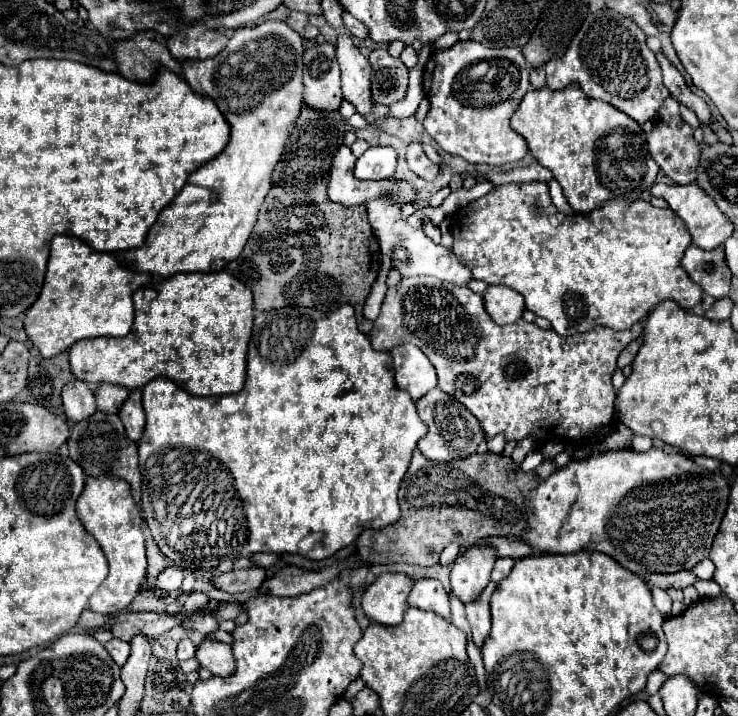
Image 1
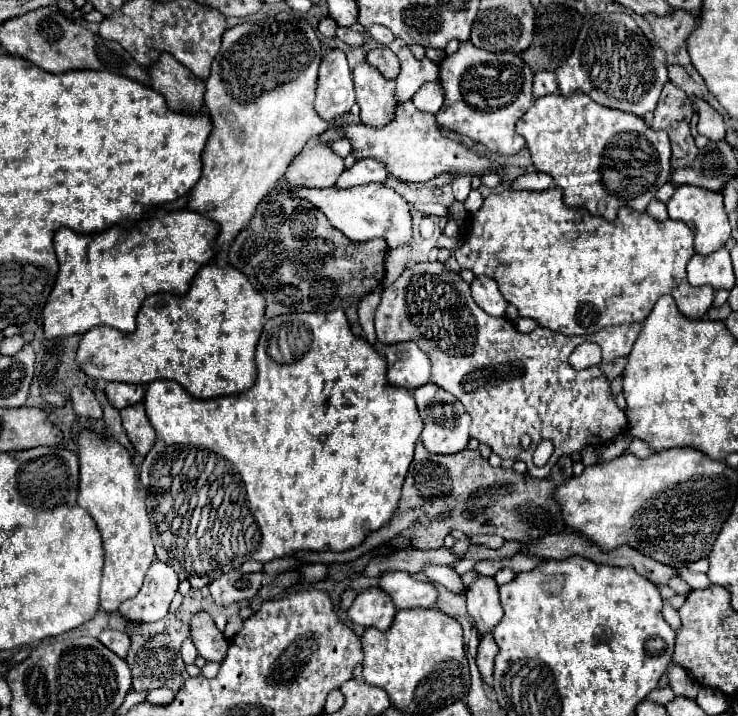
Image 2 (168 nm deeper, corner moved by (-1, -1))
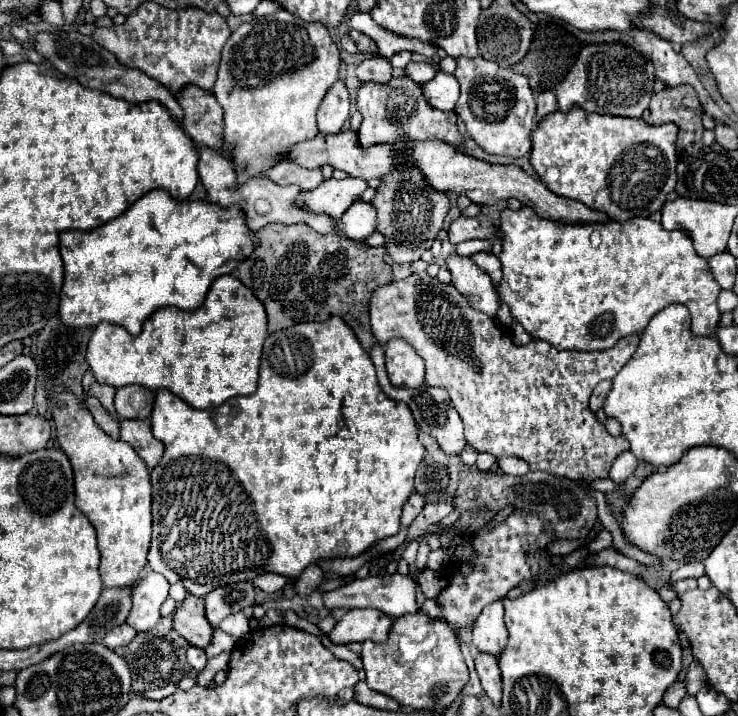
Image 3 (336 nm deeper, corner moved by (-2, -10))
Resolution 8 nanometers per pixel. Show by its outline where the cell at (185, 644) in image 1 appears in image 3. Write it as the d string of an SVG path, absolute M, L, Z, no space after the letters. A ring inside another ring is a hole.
M189 646L187 648L187 662L195 668L195 670L203 670L205 668L205 664L207 664L207 658L205 658L205 652L203 650L199 650L199 648L193 648L193 646Z

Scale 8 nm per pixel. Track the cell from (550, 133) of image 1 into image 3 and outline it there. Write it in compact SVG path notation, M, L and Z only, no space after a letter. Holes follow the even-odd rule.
M573 106L569 112L557 110L545 116L531 132L531 166L549 190L563 198L577 200L591 210L605 212L615 222L625 222L635 216L649 218L653 212L663 208L665 196L673 192L677 184L675 138L675 124L649 126L641 118L589 114L583 108Z

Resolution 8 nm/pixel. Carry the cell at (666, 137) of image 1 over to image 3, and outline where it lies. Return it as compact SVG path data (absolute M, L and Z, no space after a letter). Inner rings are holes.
M689 84L663 88L651 98L649 110L651 110L649 118L651 126L673 122L679 128L677 156L693 156L703 148L701 144L703 108L699 104L695 90Z

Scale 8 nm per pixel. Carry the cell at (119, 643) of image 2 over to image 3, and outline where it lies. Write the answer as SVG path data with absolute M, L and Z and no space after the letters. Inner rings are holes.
M121 624L119 628L113 628L105 638L103 638L103 644L107 646L107 648L111 648L111 650L117 650L117 648L121 648L121 646L127 646L133 638L135 638L135 630L131 628L131 626L127 626L127 624Z

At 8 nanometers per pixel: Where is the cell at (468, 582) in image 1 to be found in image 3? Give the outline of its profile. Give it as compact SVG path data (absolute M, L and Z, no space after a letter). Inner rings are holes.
M483 608L473 626L473 644L487 654L499 656L507 644L507 628L503 622L503 608Z

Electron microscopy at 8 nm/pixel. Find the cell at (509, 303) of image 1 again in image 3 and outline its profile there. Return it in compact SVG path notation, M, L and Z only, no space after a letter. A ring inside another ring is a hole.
M457 254L447 258L447 268L453 274L455 288L459 288L459 292L469 300L471 308L495 318L499 310L499 294L493 286L491 276L479 270L469 258Z

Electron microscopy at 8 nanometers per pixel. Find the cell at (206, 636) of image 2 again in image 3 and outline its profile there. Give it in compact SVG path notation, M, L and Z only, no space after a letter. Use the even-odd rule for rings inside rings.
M187 594L185 602L175 610L173 616L175 630L195 648L205 650L213 642L215 628L205 616L205 602L193 594Z

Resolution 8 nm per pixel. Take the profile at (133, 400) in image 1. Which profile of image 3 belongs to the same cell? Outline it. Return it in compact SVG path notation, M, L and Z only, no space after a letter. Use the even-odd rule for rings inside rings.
M121 420L121 440L131 444L135 452L145 460L151 470L163 456L163 442L155 440L151 434L151 422L145 420Z

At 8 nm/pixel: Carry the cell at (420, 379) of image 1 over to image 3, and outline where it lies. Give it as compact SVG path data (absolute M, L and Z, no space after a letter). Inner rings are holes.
M391 340L385 344L385 364L393 386L419 388L425 384L425 364L405 340Z

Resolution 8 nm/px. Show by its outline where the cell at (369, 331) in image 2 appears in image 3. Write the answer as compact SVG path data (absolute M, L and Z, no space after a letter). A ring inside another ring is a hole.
M375 344L369 354L371 354L371 360L373 360L375 368L377 368L377 378L379 378L379 384L381 384L381 388L383 388L383 392L385 392L389 398L393 398L393 400L405 402L405 404L411 408L417 426L419 426L425 434L429 434L431 438L435 438L437 444L443 448L443 452L447 452L447 454L461 454L461 450L463 450L465 444L467 444L467 442L465 442L465 436L463 436L463 422L461 422L457 410L453 408L447 392L445 392L443 388L433 388L433 386L421 386L421 388L415 388L415 390L395 388L395 386L391 386L391 382L389 382L389 378L387 378L387 372L385 372L385 352L383 352L383 346Z

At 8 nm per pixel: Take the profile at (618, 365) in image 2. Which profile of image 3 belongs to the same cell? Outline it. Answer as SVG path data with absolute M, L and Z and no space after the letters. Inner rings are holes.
M603 380L595 390L593 390L593 394L591 394L591 400L589 400L589 404L591 404L591 410L593 412L597 412L601 406L603 406L603 402L605 402L605 398L607 398L607 392L611 390L611 380Z

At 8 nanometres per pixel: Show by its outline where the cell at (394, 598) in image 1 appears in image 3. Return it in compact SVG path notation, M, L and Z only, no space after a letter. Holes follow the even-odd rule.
M355 608L349 610L329 634L333 644L347 642L385 642L389 638L393 620L375 608Z

